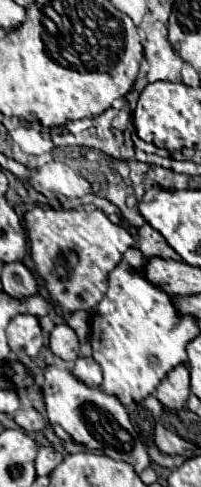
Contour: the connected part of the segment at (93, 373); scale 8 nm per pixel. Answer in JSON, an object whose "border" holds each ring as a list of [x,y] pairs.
{"border":[[[79,357],[75,361],[73,373],[87,385],[97,385],[97,387],[101,385],[101,367],[97,365],[97,361],[93,361],[93,357]]]}

